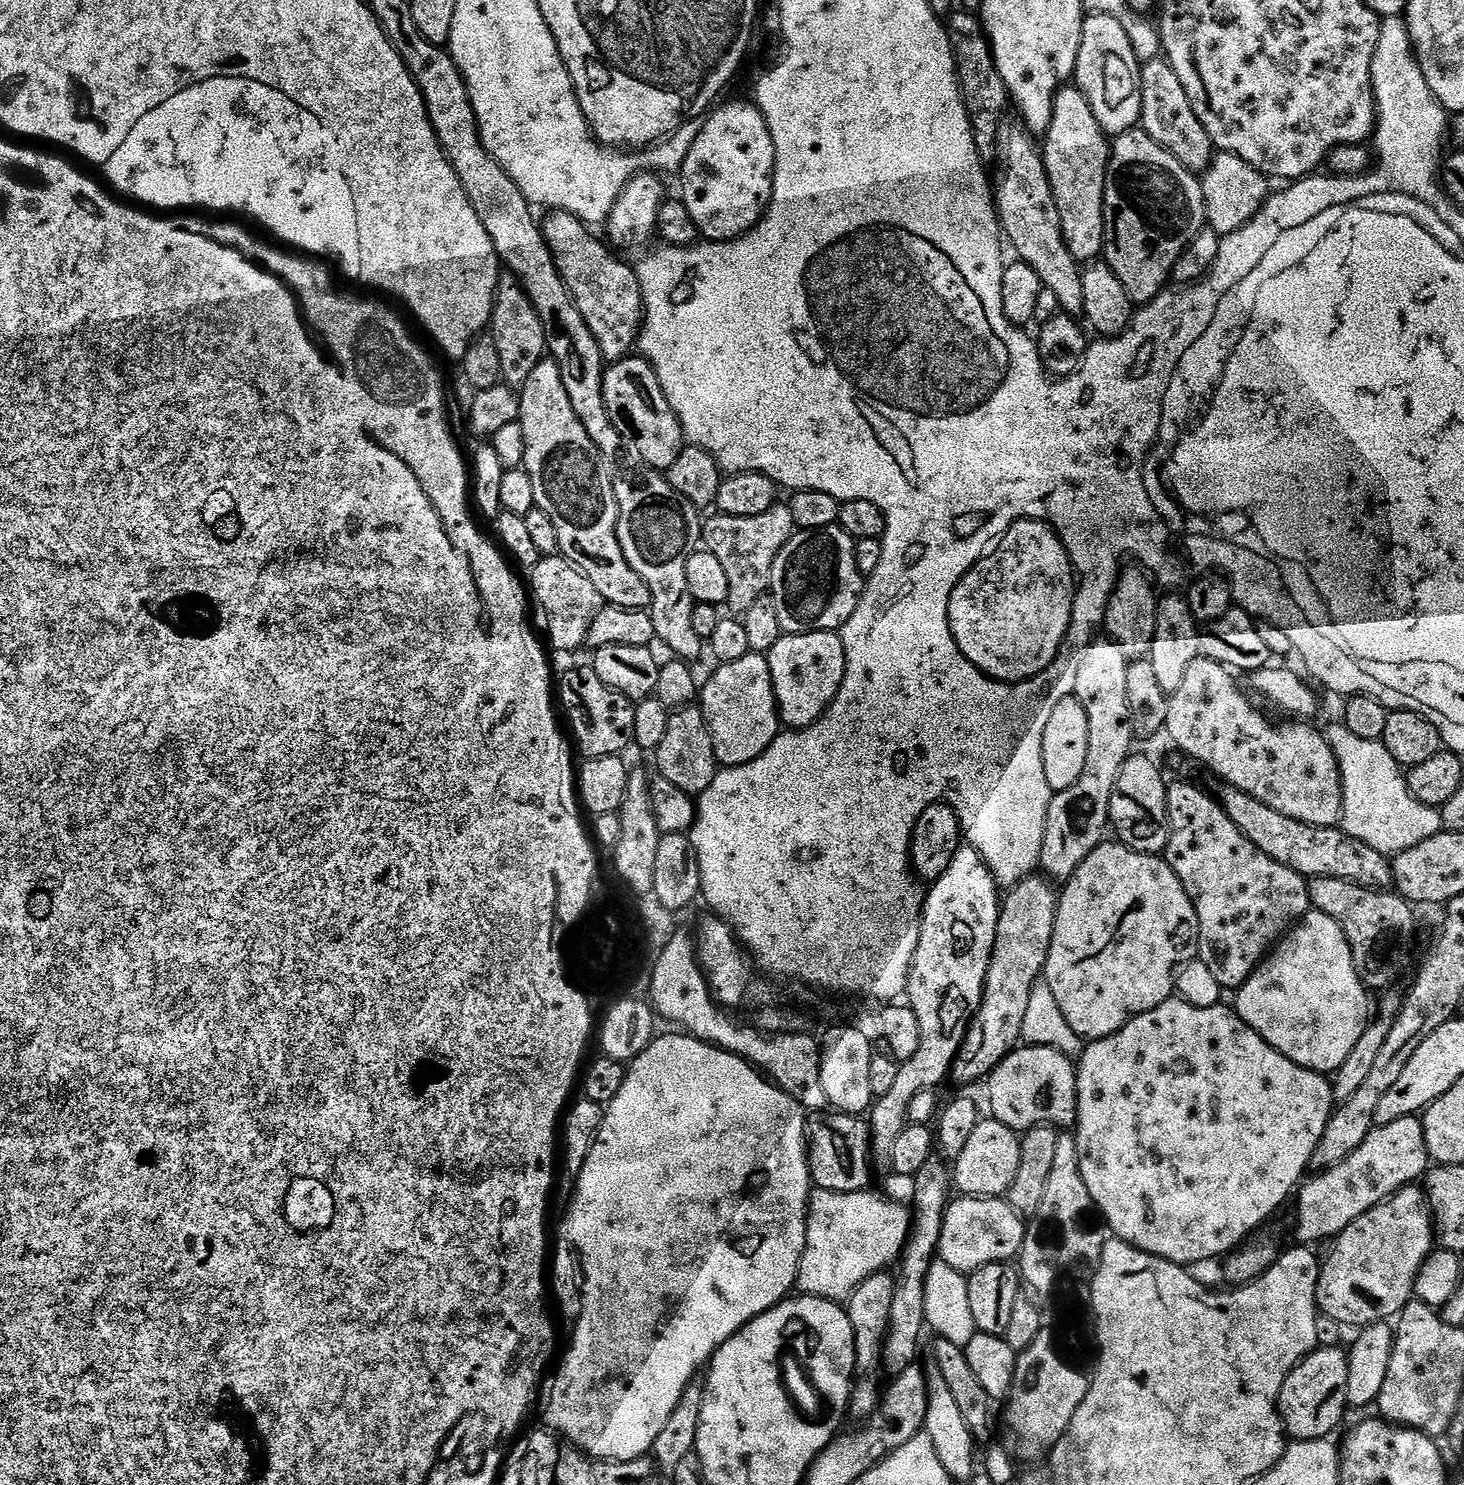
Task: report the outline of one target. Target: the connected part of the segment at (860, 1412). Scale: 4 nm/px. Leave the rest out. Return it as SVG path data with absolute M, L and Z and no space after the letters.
M879 1272L866 1279L852 1292L846 1302L846 1311L850 1318L850 1324L854 1328L854 1340L855 1340L855 1368L856 1376L854 1378L854 1384L851 1398L849 1400L849 1417L853 1417L856 1422L864 1422L871 1419L873 1413L879 1408L882 1400L882 1384L880 1388L880 1376L879 1372L882 1372L883 1365L883 1340L887 1336L890 1309L893 1306L894 1290L896 1289L895 1277L893 1275L888 1276L889 1273Z

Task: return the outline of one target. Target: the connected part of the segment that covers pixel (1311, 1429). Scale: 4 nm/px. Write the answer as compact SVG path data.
M1320 1346L1308 1353L1288 1375L1280 1391L1280 1420L1285 1433L1296 1440L1320 1440L1340 1424L1350 1405L1346 1394L1348 1353L1340 1346Z

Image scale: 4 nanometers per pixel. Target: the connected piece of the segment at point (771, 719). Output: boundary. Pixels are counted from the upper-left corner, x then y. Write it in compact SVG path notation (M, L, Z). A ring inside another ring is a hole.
M751 651L748 655L738 658L738 662L720 664L717 669L705 684L703 681L699 689L698 707L704 712L705 722L709 726L718 764L725 768L737 768L754 762L754 758L761 756L776 737L781 735L782 721L776 706L776 691L772 685L767 655Z

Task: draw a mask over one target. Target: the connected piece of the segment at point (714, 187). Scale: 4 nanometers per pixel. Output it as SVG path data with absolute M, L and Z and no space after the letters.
M752 102L722 104L704 120L702 134L698 134L694 146L690 148L690 154L686 154L684 165L678 169L678 176L684 179L682 199L686 210L690 210L694 226L699 228L701 237L708 242L736 240L763 220L772 200L772 175L776 169L774 138L759 107Z

